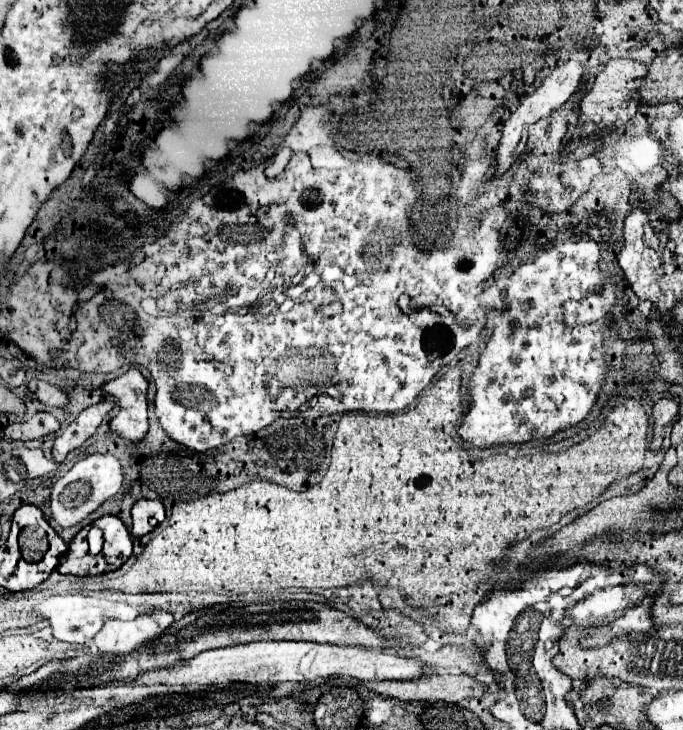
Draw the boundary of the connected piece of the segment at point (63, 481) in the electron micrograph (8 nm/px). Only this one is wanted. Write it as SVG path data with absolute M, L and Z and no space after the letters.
M92 453L78 463L72 465L70 471L66 471L64 477L60 477L52 487L50 497L50 511L54 521L58 521L62 527L72 527L80 523L84 517L88 517L92 511L96 511L106 499L114 497L124 481L124 471L118 461L118 457L106 453Z

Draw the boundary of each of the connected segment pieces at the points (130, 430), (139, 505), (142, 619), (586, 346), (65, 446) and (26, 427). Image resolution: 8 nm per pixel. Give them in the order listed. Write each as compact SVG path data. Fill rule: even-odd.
M130 367L120 377L104 383L102 389L114 395L118 401L118 413L110 419L110 427L128 441L144 439L148 431L146 417L148 381L144 379L144 375L136 367Z
M138 499L132 507L132 519L134 519L134 527L132 527L132 535L140 537L150 533L154 527L148 523L150 517L156 517L158 523L164 521L164 505L162 501L152 501L152 499Z
M160 607L138 615L134 621L106 619L94 641L102 653L130 653L132 649L142 647L142 643L148 643L164 633L172 621L172 613Z
M582 239L582 241L566 241L562 245L556 245L548 251L544 251L542 255L538 255L534 261L528 261L528 263L522 263L508 279L502 279L502 285L504 287L484 287L482 297L478 301L474 300L476 307L483 307L488 310L486 314L486 322L483 329L478 334L478 337L472 341L477 342L477 339L481 339L482 355L480 355L480 361L478 361L478 367L472 375L472 383L470 383L470 391L468 391L468 399L470 399L470 411L466 413L464 417L464 423L458 431L458 435L472 443L472 447L478 447L478 449L484 449L484 447L492 447L492 445L508 445L508 443L524 443L524 441L530 441L530 439L540 439L540 437L550 437L554 435L556 431L564 429L564 427L570 427L570 425L576 425L580 423L592 409L592 405L596 403L596 397L598 397L598 391L604 383L604 375L606 375L606 363L604 363L604 355L606 355L606 349L602 347L602 341L604 341L604 335L602 335L602 327L604 327L604 321L614 305L614 285L604 279L604 273L598 269L598 259L600 259L600 247L594 243L594 241L588 241L588 239Z
M102 401L96 405L86 407L54 441L52 447L52 457L56 461L64 461L66 455L74 449L78 449L90 435L94 435L94 431L98 429L98 425L102 423L102 419L110 413L110 409L114 407L112 401Z
M40 411L40 413L34 413L24 423L6 425L4 435L6 439L34 439L34 437L44 437L48 433L56 433L58 429L60 429L58 419L48 411Z

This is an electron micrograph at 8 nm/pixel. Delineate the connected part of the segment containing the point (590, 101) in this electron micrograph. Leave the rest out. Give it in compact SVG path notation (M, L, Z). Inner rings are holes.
M610 59L604 71L596 77L590 93L586 93L586 97L580 103L580 125L584 125L586 121L592 121L598 129L624 125L630 117L634 117L636 107L640 103L636 95L628 89L628 81L642 79L646 73L648 73L648 67L636 59Z

